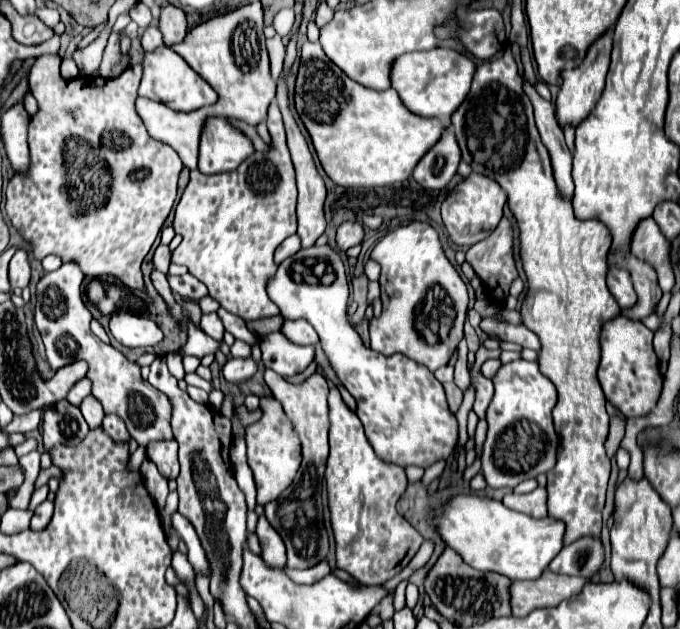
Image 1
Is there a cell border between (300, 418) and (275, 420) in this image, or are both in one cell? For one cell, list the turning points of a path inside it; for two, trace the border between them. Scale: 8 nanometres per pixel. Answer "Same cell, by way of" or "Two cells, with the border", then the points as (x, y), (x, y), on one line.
Two cells, with the border (271, 500), (276, 500), (291, 485), (296, 471), (302, 462), (299, 437), (296, 437), (291, 421), (288, 421), (280, 402), (273, 397)

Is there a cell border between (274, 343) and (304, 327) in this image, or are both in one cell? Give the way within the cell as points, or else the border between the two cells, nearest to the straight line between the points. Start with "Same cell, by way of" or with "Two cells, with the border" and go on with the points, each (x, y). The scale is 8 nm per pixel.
Two cells, with the border (281, 331), (284, 334), (284, 337), (287, 337), (288, 339), (290, 339), (291, 342), (294, 342), (299, 346), (314, 347)

